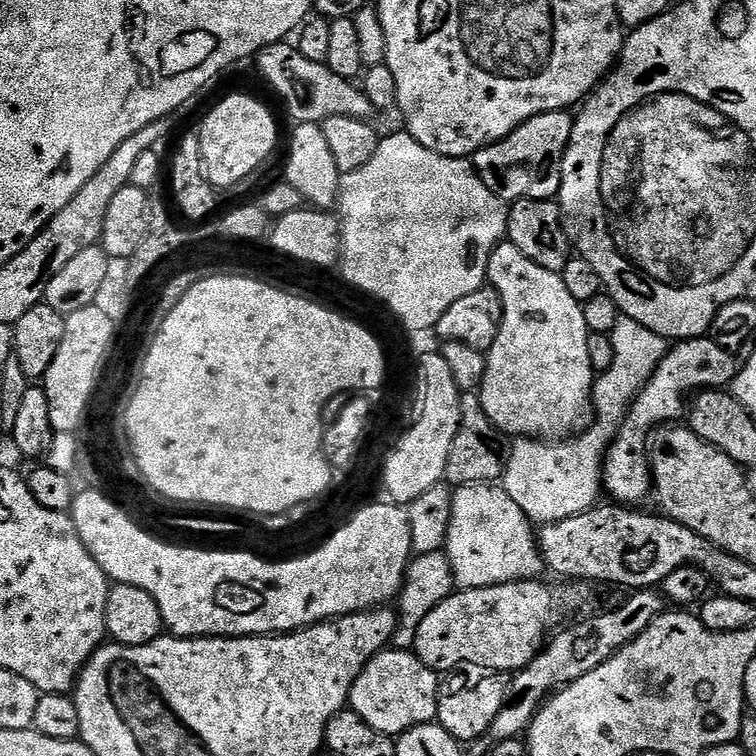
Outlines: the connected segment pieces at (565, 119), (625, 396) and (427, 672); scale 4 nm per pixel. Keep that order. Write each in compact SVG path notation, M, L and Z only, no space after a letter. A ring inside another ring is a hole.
M571 111L547 112L530 118L506 138L478 150L471 157L476 172L495 196L505 202L551 200L559 197L562 182L562 158L572 133Z
M621 315L618 326L614 326L611 338L614 342L614 363L610 366L610 370L601 372L595 377L592 385L594 419L588 427L583 432L559 442L545 442L540 438L516 438L511 441L504 466L502 487L521 507L528 519L537 525L553 524L597 507L599 500L596 499L602 496L604 454L608 451L617 428L623 424L629 404L635 400L637 392L643 388L650 374L654 374L658 362L662 362L670 347L665 337L654 334L654 330L646 330L642 322L634 322L634 318L625 315Z
M415 651L379 652L358 674L350 697L351 711L360 715L374 730L399 738L414 726L436 720L441 677L416 657Z

